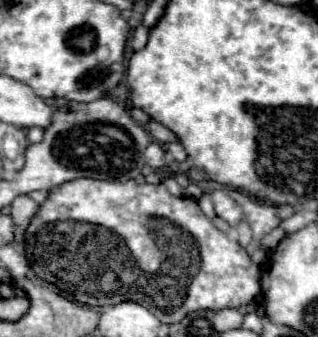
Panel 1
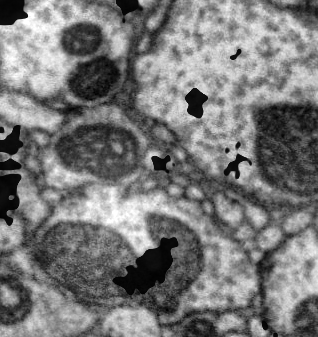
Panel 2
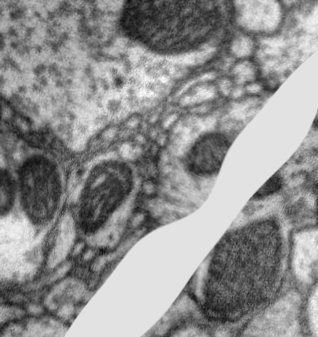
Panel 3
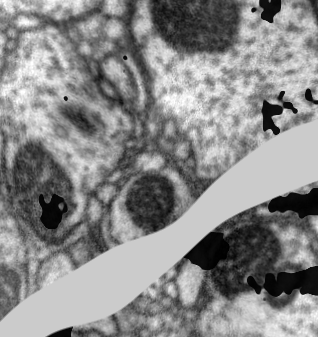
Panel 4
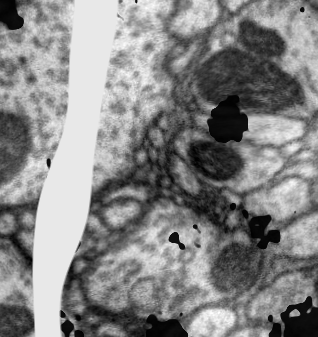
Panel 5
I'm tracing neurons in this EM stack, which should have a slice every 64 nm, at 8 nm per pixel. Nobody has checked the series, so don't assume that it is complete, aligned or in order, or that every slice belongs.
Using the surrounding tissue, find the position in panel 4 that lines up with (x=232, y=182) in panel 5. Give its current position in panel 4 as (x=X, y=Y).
(x=123, y=202)

